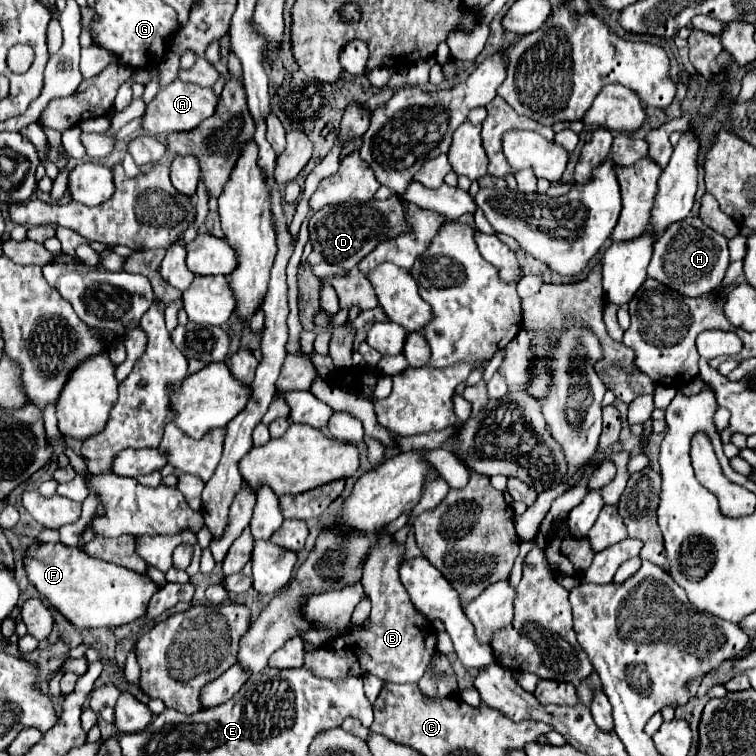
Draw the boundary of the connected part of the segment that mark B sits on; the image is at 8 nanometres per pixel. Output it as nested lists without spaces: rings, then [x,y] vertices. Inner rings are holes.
[[[384,536],[382,542],[378,542],[374,554],[370,556],[370,562],[364,566],[362,572],[364,592],[372,600],[370,626],[354,626],[346,634],[330,640],[326,646],[306,650],[306,670],[316,674],[318,678],[328,678],[334,682],[364,674],[374,674],[382,682],[394,684],[420,682],[424,674],[430,674],[434,678],[444,676],[432,666],[436,656],[436,630],[432,622],[414,608],[408,592],[398,578],[398,562],[402,558],[404,546],[394,546],[390,536]]]

